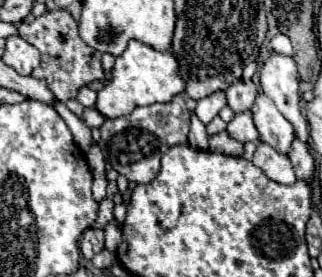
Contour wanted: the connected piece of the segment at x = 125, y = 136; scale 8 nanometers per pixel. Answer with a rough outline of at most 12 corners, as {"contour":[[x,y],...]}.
{"contour":[[184,96],[106,120],[100,148],[118,174],[150,182],[188,144]]}

